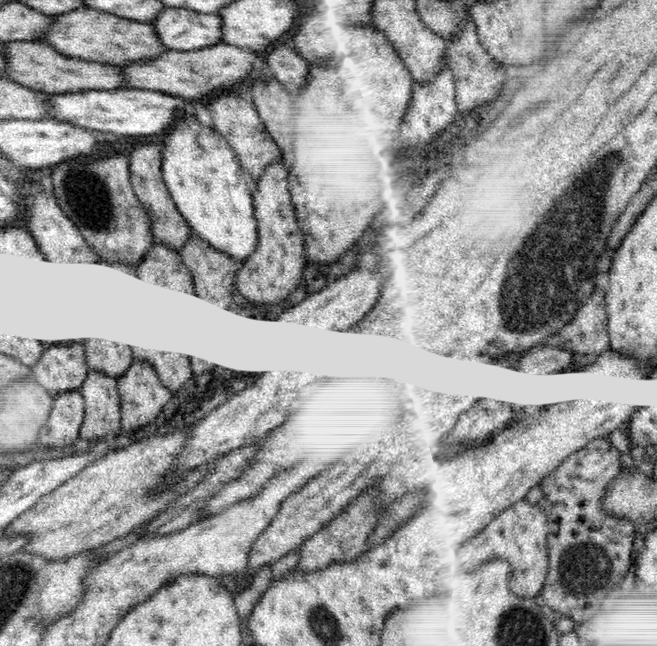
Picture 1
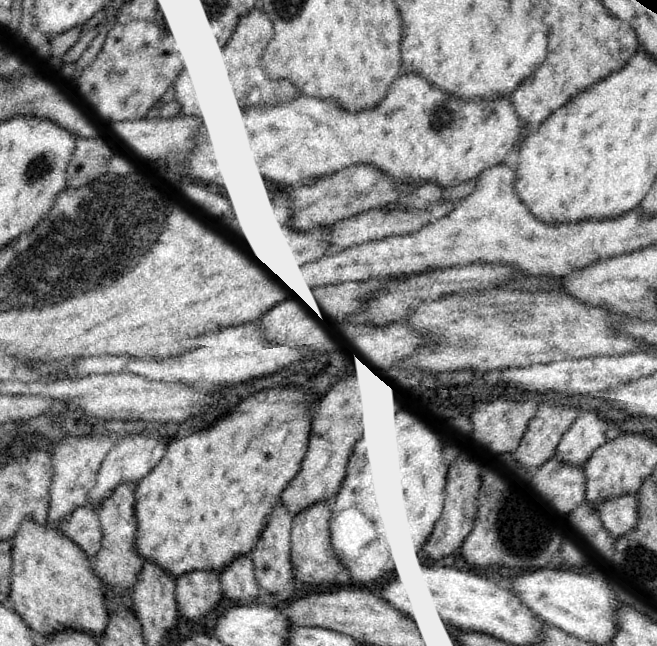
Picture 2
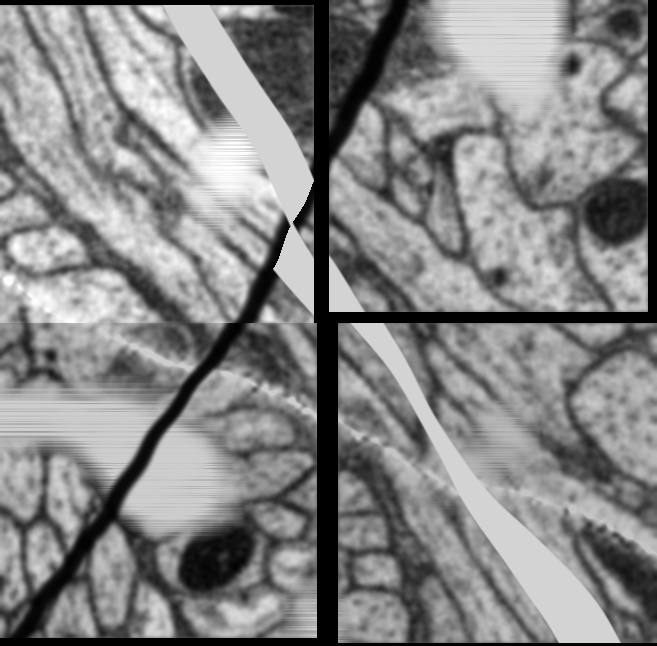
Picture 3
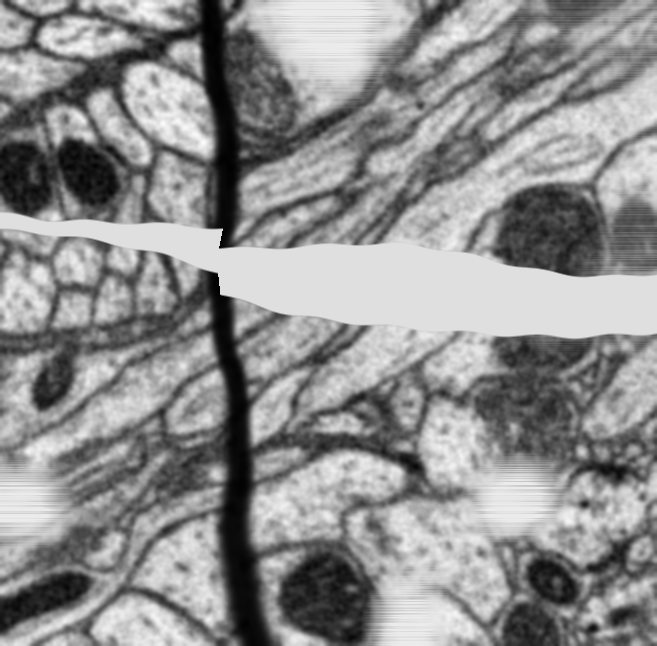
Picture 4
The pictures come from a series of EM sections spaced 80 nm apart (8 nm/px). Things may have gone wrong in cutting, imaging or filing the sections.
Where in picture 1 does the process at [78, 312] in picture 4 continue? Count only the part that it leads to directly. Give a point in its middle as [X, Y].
[63, 430]

